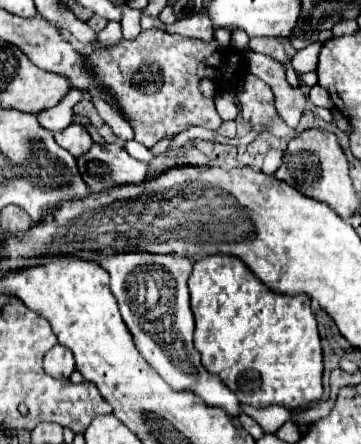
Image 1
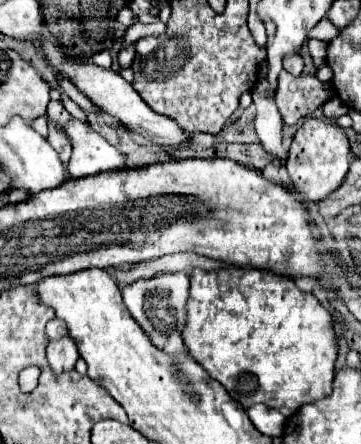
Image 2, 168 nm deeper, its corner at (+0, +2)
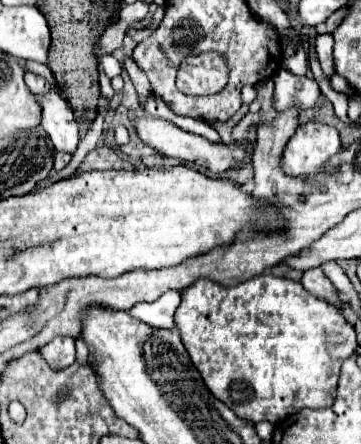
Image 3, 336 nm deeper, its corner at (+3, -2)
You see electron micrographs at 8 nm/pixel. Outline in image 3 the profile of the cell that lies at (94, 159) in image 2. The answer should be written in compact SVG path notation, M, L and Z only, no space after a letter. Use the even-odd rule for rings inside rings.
M53 88L43 96L35 96L35 100L43 112L41 126L49 134L55 150L73 154L79 144L79 122L75 120L69 104Z

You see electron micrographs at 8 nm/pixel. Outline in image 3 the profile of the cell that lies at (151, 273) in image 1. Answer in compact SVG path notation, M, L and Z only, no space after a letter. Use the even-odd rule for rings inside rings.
M167 292L163 294L157 302L153 304L137 304L129 310L129 314L153 328L167 328L167 330L173 330L175 328L175 322L173 322L173 316L175 316L175 310L179 306L179 300L181 300L181 294L179 292Z

